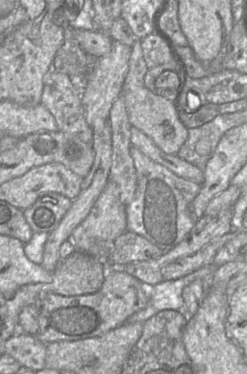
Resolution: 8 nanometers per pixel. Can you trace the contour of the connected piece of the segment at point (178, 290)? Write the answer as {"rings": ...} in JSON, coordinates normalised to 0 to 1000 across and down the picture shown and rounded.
{"rings":[[[850,709],[737,743],[660,751],[619,767],[603,767],[611,770],[611,813],[636,829],[636,840],[664,829],[713,829],[725,834],[729,818],[749,813],[737,794],[741,773],[798,746],[850,733],[862,735],[866,722],[870,711]]]}

